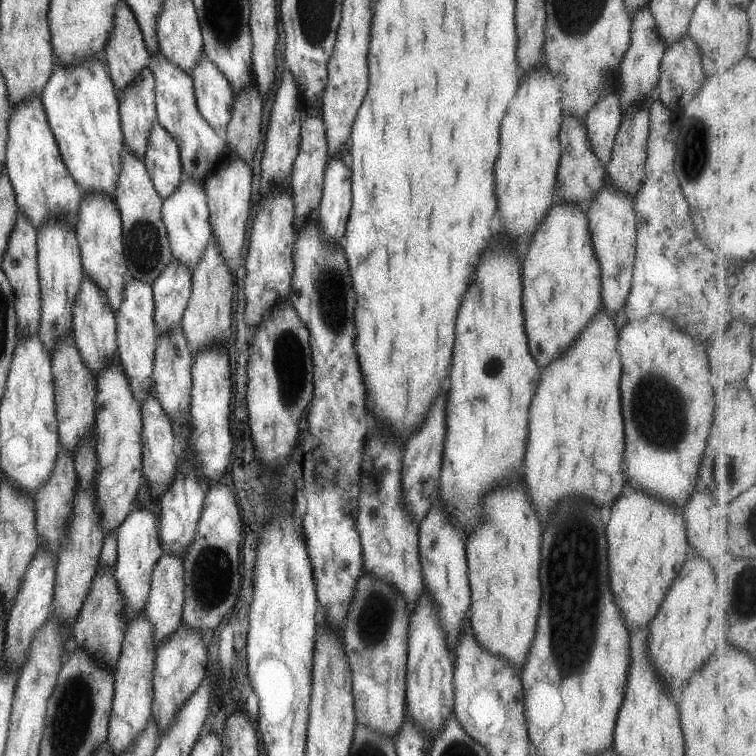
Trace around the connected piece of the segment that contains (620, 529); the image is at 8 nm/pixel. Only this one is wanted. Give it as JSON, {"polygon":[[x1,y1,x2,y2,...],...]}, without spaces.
{"polygon":[[632,488,628,494,620,494,612,504,612,516,606,526,608,536,608,564,610,564,610,584,624,618,624,626,629,632,636,626,649,626,659,610,660,603,672,580,690,558,687,537,687,522,672,504,664,504,646,492]]}

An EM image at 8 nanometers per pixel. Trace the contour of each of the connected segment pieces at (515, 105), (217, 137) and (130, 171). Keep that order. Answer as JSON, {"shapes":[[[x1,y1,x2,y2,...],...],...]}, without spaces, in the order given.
{"shapes":[[[544,64,528,72,500,128,500,156,496,160,496,196,502,212,502,230,512,238,534,232,554,205,561,157,559,132,563,121,560,80]],[[160,51,149,54,148,62,156,84,154,90,158,122,178,144,183,172,205,184,206,176,227,154,225,137,202,118,197,107,191,74,184,72,182,68,176,68,176,64,172,64]],[[127,146,120,156,122,156,122,168,116,182,114,197,122,219,122,244,127,264,126,277,142,280,144,284,152,284,162,274,166,264,170,264,173,259,167,228,162,220,163,200,148,176,143,159,138,158,134,152,130,152]]]}

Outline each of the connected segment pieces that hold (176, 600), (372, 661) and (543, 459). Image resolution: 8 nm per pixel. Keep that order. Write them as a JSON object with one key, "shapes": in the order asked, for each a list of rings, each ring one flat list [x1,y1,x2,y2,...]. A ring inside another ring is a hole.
{"shapes":[[[163,554,157,561,151,576,151,589,145,606,148,620,152,622,154,644,162,644,180,628,184,604,184,557,181,554]],[[362,574,344,620,342,638,354,678,356,718,370,728,394,736,406,712,406,644,410,608,396,588]],[[598,309,584,332,572,342,564,356,556,358,550,366,542,368,540,386,530,404,528,418,528,442,524,454,524,480,536,508,552,508,564,494,584,494,596,504,604,506,612,502,626,486,622,472,624,460,624,422,620,410,620,376,622,364,618,354,618,328,615,316]]]}

